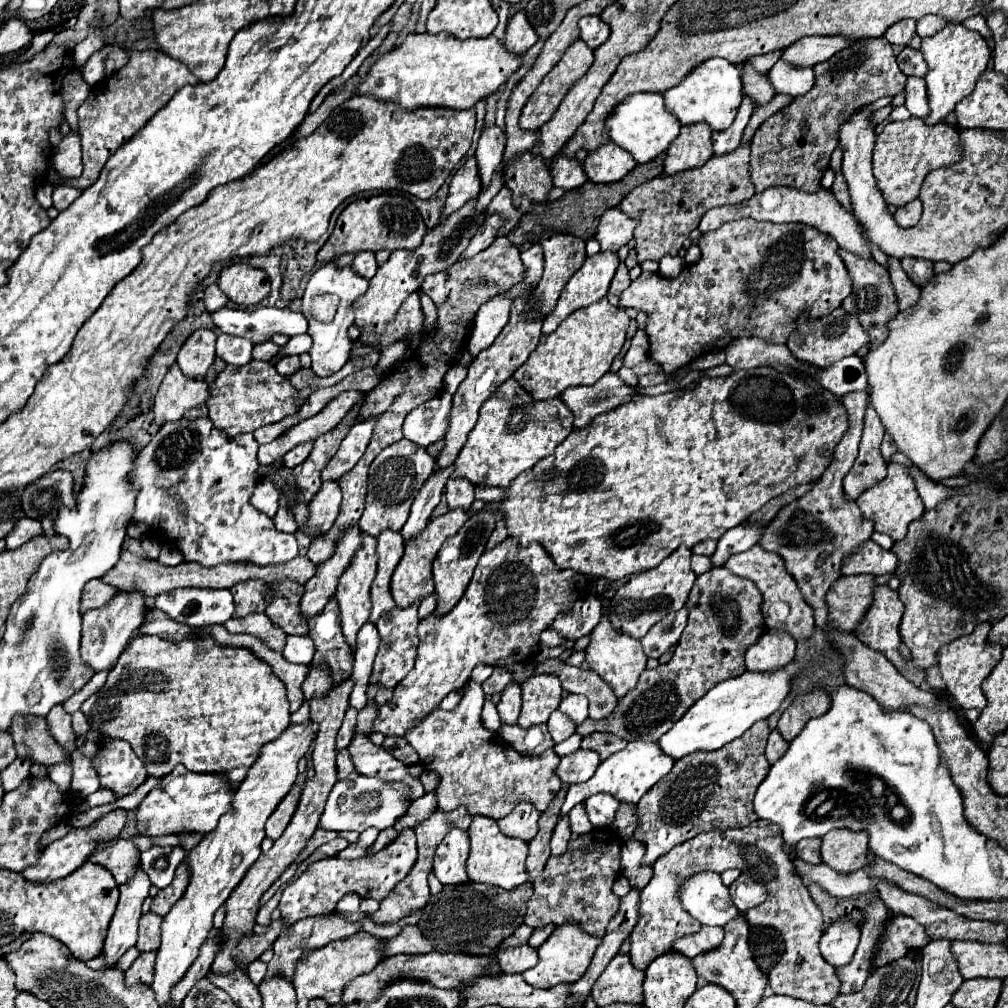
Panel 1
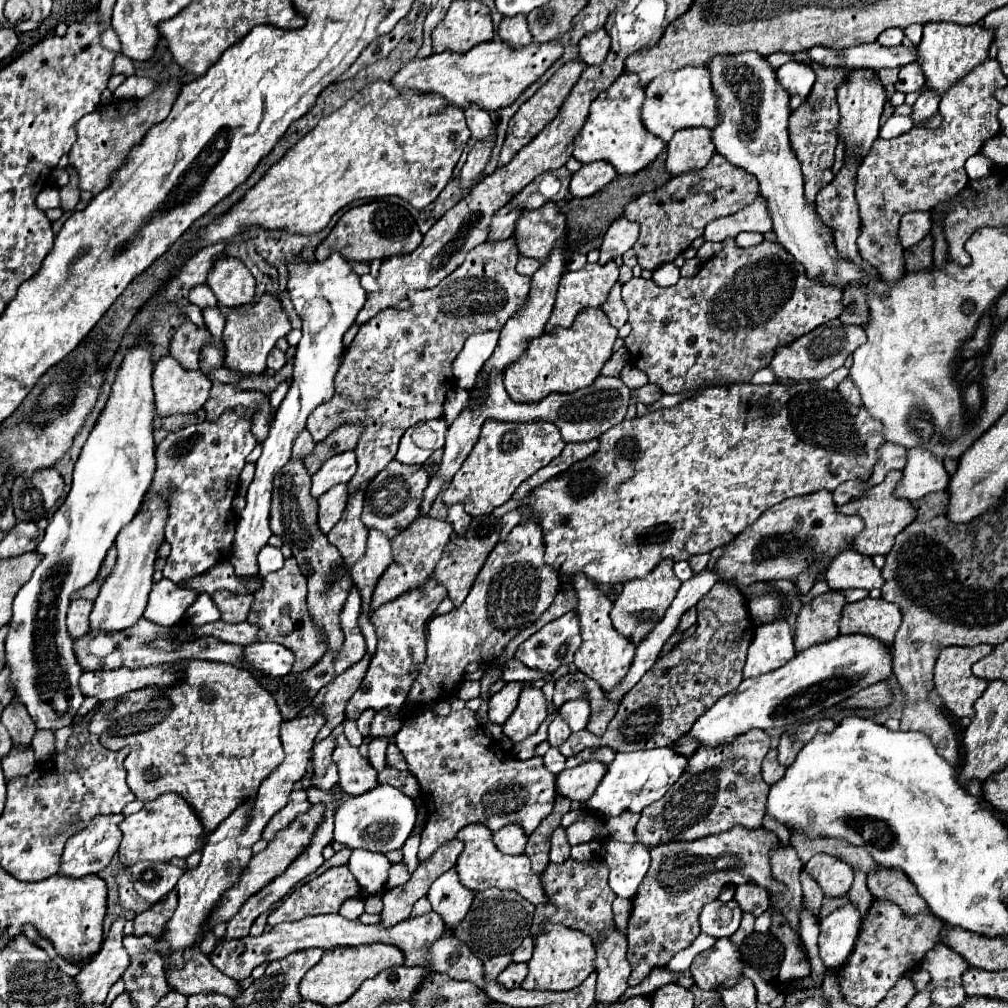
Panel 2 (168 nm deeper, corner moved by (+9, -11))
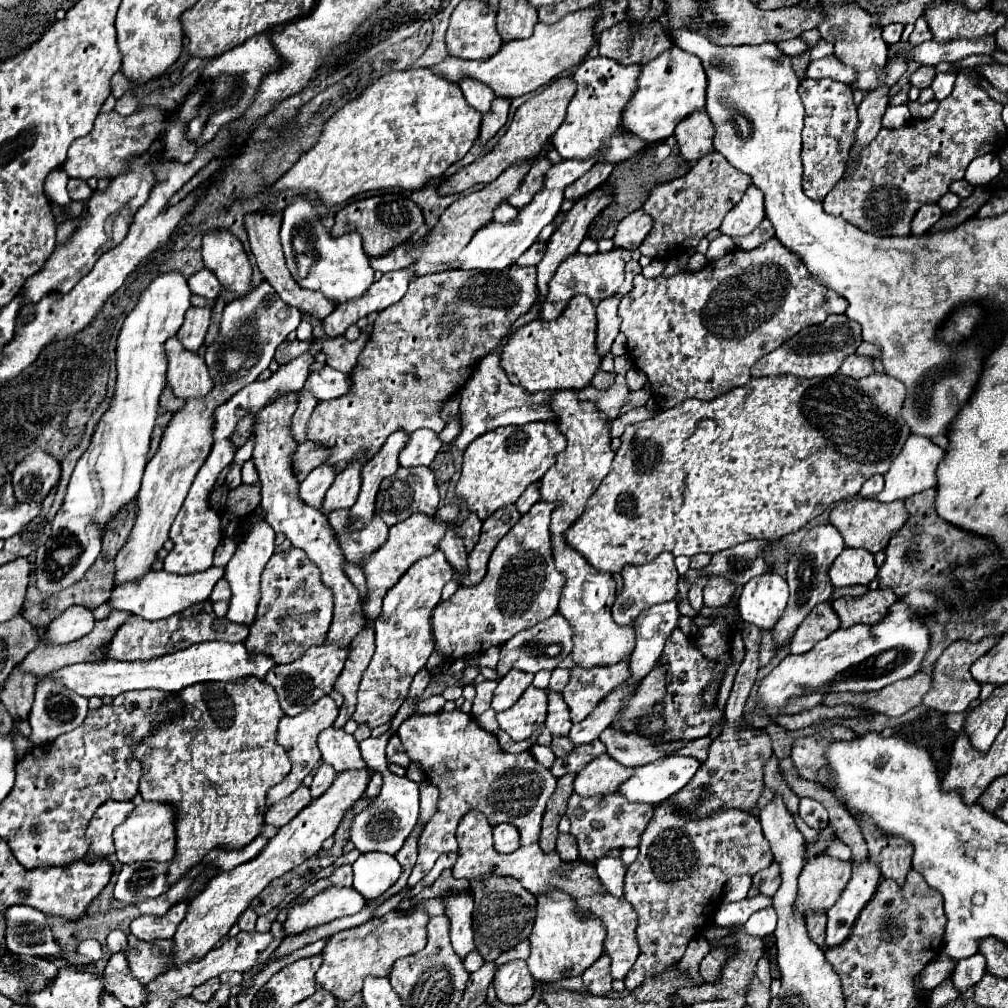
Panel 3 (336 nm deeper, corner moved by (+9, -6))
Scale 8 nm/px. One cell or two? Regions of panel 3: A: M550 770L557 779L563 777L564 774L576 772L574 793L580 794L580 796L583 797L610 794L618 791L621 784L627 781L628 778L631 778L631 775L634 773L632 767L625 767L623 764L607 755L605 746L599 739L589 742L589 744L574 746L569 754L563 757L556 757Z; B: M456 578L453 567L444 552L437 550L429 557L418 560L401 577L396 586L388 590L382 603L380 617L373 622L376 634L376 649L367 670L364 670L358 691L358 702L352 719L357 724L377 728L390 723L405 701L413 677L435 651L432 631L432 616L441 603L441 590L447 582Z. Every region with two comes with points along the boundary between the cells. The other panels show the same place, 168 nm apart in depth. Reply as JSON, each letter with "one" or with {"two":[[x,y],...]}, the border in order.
{"A":{"two":[[606,753],[597,755],[583,769],[576,773]]},"B":"one"}

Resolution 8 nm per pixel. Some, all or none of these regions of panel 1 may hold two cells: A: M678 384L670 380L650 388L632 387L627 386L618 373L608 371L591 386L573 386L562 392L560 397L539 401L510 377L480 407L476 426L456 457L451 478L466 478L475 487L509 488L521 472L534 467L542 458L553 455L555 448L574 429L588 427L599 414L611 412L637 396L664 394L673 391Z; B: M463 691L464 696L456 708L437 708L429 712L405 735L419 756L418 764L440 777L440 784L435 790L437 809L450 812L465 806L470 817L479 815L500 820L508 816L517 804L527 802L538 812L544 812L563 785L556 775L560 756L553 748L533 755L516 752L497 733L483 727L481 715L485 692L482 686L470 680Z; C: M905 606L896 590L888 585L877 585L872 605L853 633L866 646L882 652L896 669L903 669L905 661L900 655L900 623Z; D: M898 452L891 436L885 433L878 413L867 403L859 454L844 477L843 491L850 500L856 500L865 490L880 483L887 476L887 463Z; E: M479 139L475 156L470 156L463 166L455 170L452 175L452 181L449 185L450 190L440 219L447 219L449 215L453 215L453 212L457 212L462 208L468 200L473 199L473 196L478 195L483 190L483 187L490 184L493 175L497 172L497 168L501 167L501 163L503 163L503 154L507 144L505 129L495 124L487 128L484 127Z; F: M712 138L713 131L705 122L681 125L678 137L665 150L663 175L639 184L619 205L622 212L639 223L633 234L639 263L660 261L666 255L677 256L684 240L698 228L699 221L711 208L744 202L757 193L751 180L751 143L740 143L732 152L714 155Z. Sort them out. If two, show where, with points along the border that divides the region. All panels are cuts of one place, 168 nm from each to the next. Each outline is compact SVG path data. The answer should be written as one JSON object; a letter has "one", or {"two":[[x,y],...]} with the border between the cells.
{"A":{"two":[[560,397],[561,401],[570,411],[574,428]]},"B":"one","C":"one","D":{"two":[[884,432],[880,442],[880,452],[886,463]]},"E":{"two":[[475,156],[478,178],[483,186]]},"F":{"two":[[713,155],[697,168],[683,169],[673,174],[663,175]]}}

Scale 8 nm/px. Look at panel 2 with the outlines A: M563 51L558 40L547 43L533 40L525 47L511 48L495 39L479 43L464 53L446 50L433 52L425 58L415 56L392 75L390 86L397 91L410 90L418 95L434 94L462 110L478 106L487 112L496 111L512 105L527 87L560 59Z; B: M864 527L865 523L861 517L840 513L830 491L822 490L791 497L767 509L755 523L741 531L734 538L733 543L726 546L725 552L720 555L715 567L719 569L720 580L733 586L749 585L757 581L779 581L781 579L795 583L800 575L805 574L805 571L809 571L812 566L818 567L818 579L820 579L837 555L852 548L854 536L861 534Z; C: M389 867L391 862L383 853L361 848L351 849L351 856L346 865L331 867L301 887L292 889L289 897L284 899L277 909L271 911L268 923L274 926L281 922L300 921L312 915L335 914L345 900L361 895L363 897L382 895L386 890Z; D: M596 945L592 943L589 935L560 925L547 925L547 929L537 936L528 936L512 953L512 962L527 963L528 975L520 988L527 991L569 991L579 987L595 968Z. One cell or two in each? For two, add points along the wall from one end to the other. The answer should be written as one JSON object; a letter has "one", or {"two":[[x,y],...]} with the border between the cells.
{"A":"one","B":"one","C":{"two":[[346,865],[360,885],[363,894]]},"D":{"two":[[532,936],[533,950],[527,963]]}}

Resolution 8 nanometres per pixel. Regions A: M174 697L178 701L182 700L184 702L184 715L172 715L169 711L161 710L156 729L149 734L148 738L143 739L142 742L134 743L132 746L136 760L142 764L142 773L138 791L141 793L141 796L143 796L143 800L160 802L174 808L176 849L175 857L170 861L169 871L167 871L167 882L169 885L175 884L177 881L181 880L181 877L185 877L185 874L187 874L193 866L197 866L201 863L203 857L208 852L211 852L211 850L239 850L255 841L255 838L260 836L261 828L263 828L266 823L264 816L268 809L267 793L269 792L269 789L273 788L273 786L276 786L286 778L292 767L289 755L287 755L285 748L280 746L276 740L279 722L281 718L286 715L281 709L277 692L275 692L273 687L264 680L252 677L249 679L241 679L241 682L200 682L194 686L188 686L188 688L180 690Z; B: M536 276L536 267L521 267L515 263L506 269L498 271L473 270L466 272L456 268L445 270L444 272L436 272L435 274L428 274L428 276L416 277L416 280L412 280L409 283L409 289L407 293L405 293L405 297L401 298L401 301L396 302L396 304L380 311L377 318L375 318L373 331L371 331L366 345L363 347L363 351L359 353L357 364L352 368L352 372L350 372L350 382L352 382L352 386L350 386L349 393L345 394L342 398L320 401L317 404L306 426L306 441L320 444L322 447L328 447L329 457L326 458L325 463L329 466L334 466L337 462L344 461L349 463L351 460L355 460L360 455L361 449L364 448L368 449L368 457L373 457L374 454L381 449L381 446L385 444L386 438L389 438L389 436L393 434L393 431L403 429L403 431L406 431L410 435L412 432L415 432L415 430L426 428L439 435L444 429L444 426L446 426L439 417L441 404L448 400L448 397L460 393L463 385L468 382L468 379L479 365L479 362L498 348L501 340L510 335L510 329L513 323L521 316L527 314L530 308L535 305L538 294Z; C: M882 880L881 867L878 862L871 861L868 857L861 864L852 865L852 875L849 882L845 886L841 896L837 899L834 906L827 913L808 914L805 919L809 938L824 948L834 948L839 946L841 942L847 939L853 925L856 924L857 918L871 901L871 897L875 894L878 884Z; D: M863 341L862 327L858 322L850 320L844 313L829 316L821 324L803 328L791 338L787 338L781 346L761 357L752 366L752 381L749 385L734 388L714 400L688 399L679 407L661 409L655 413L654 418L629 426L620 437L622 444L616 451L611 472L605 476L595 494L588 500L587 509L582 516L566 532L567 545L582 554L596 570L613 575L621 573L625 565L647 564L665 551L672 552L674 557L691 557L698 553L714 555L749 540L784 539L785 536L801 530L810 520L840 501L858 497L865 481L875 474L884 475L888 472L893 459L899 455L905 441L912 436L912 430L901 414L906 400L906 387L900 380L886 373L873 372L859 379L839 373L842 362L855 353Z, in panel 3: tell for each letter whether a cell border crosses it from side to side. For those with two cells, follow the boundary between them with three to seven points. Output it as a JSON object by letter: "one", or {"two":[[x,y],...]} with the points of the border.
{"A":"one","B":"one","C":{"two":[[826,913],[825,930],[825,947]]},"D":{"two":[[838,372],[811,378],[790,373],[755,376],[752,378]]}}

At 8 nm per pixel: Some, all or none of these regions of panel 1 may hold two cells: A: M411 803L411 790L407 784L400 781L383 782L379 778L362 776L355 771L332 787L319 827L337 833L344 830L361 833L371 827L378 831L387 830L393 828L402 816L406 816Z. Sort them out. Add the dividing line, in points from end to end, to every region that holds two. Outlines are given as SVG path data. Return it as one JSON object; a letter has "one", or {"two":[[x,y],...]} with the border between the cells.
{"A":"one"}

